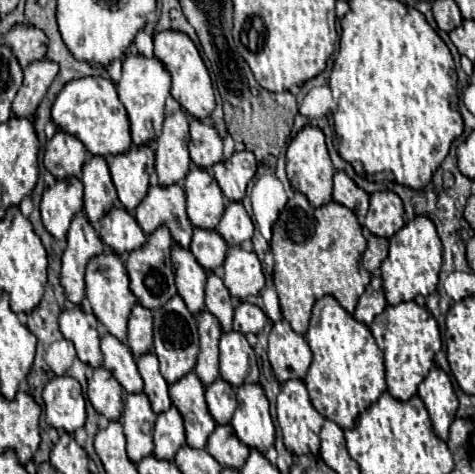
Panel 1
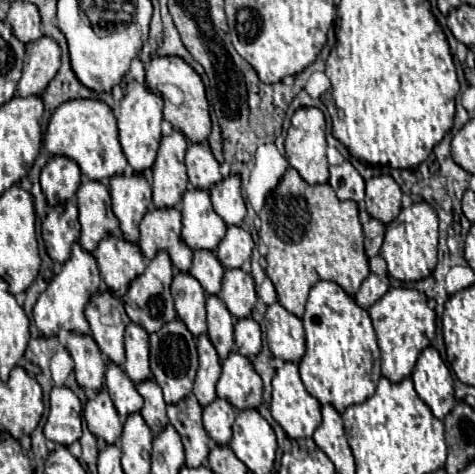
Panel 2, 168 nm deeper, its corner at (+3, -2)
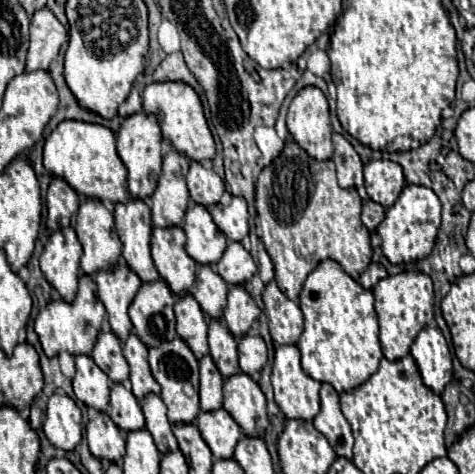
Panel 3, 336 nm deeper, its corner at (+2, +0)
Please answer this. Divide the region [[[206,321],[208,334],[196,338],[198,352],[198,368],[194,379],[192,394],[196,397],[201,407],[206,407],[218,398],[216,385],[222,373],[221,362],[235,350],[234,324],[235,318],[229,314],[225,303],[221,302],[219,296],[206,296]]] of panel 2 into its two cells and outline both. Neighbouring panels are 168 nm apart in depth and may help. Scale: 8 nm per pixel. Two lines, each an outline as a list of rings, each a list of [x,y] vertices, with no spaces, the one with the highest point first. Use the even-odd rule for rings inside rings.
[[[206,296],[206,321],[209,340],[223,362],[235,350],[235,318],[229,314],[219,296]]]
[[[208,334],[196,338],[198,352],[198,368],[194,379],[192,394],[201,407],[206,407],[218,398],[216,385],[222,373],[221,360],[209,340]]]

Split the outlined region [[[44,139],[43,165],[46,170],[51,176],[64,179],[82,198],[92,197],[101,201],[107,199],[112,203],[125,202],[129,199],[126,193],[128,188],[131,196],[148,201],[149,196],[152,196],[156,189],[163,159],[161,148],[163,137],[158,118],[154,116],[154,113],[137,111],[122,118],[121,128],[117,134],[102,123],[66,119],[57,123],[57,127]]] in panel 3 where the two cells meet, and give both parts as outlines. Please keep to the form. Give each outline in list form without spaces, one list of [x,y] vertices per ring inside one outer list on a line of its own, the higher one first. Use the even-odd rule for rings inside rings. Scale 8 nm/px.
[[[137,111],[121,120],[121,128],[115,134],[116,150],[127,169],[127,188],[131,196],[148,201],[158,183],[162,166],[162,131],[154,113]]]
[[[66,119],[57,123],[50,135],[44,137],[44,162],[51,176],[64,179],[82,198],[92,197],[112,203],[129,199],[127,189],[127,169],[117,150],[112,129],[102,123],[91,123],[76,119]]]

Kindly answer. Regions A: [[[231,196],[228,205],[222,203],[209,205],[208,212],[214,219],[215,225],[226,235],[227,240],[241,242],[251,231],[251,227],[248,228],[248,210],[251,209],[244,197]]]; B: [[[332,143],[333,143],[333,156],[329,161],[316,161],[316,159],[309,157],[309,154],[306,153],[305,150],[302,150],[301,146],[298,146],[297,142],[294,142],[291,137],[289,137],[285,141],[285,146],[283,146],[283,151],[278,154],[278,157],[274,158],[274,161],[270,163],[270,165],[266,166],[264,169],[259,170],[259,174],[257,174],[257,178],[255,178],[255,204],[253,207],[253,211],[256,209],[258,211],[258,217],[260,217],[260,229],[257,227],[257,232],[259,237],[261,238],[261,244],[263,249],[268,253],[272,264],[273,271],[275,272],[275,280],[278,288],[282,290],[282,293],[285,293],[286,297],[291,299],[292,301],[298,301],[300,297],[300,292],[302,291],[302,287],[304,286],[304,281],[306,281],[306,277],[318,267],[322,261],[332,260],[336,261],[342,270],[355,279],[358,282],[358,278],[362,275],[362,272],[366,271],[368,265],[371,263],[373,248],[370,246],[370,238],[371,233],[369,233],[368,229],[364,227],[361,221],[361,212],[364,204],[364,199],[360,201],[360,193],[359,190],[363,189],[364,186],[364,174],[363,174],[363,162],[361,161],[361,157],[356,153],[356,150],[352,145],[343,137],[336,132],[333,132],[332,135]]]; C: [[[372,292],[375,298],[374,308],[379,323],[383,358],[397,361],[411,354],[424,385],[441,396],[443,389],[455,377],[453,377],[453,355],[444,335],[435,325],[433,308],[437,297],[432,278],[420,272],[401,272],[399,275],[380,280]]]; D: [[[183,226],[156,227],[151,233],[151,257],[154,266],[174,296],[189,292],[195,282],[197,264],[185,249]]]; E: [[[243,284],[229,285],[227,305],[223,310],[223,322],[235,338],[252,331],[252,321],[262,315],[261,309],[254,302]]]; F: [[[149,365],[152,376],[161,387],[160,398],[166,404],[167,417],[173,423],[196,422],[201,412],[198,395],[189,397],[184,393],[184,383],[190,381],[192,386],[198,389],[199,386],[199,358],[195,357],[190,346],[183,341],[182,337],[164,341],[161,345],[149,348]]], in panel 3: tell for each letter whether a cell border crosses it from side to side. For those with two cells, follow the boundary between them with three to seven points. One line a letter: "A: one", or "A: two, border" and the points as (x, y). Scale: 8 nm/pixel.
A: one
B: two, border (331, 159), (336, 171), (337, 183), (342, 188), (355, 187), (358, 190)
C: two, border (435, 325), (425, 325), (414, 336), (410, 346), (410, 353)
D: one
E: one
F: one

